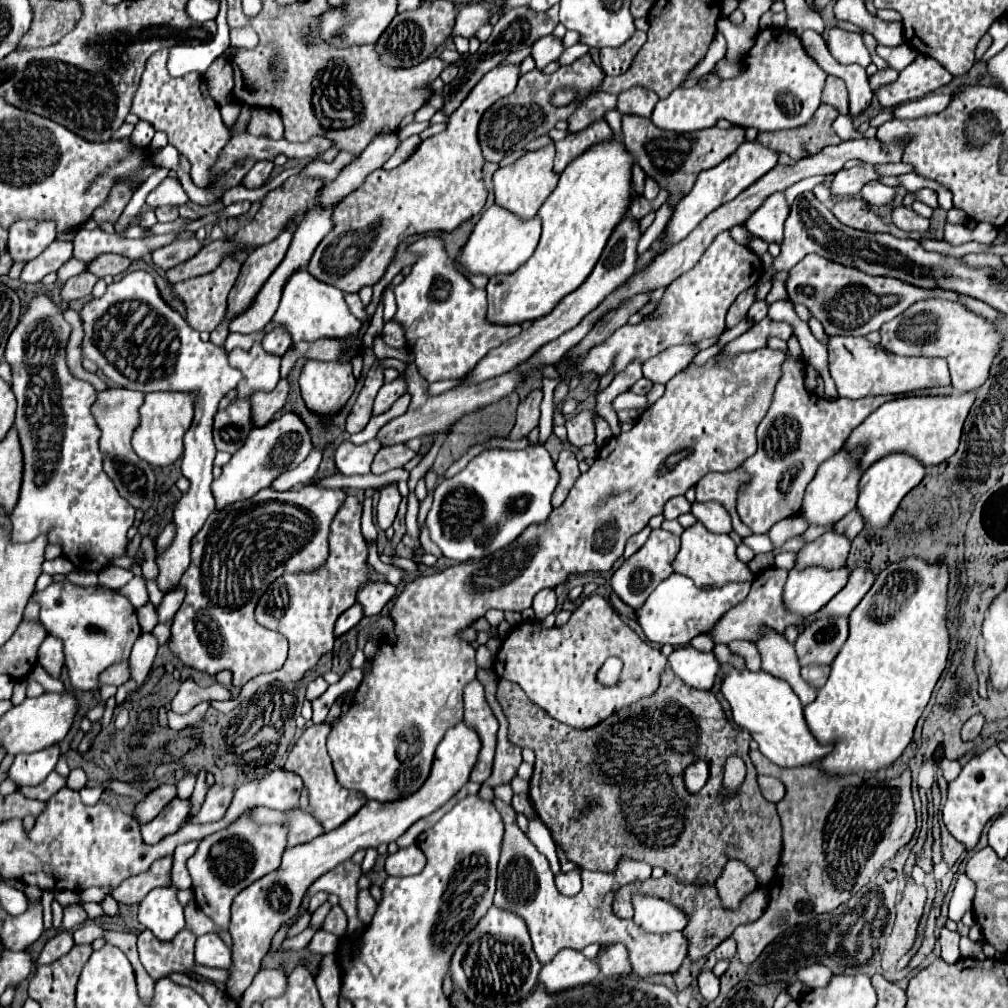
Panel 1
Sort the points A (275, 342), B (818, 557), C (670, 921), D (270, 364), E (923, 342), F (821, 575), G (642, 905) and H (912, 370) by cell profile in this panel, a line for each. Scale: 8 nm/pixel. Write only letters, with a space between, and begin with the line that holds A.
A
B
C G
D
E
F
H

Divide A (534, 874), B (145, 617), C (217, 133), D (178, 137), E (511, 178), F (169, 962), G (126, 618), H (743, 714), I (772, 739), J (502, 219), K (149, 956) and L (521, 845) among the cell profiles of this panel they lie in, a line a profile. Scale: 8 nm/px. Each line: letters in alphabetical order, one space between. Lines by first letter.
A L
B
C D
E
F K
G
H I
J

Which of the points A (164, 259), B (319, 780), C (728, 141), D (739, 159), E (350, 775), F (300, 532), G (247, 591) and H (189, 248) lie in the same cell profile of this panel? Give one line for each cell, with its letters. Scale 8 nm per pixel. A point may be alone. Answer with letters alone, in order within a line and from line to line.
A H
B
C
D
E
F G

